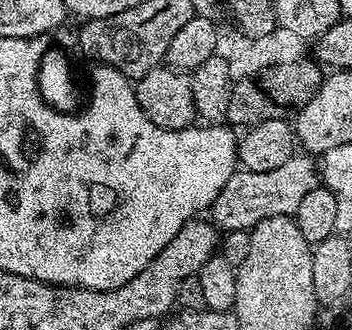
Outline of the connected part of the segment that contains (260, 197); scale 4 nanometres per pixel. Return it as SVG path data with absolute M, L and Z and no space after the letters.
M296 154L288 158L284 166L267 172L238 170L232 178L228 178L224 190L220 190L210 205L208 216L223 233L251 230L262 219L276 215L293 217L296 206L300 206L300 201L307 196L308 190L319 187L319 184L320 168L315 157L310 154Z

